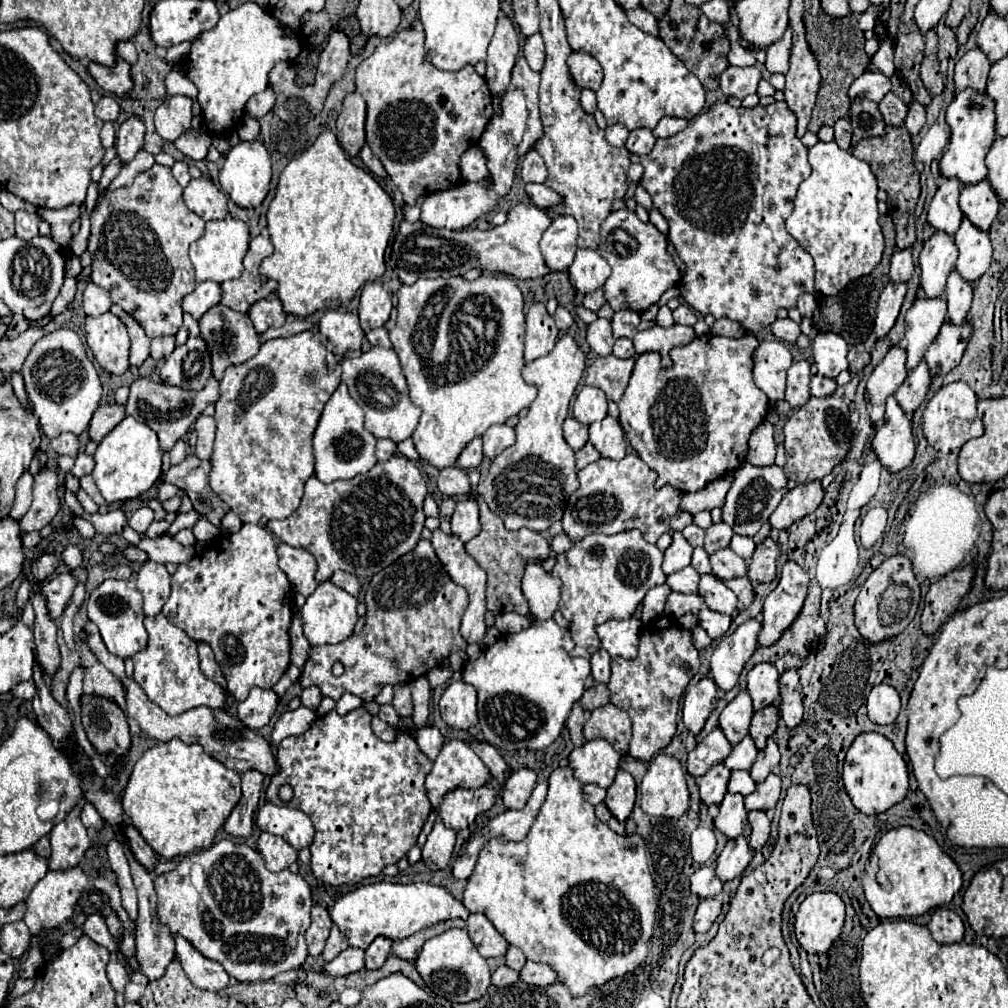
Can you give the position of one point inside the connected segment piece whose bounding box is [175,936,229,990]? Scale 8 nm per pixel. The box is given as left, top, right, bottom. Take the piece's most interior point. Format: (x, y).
(204, 973)

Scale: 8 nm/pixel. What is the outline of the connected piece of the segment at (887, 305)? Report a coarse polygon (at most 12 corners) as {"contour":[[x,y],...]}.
{"contour":[[887,284],[877,302],[877,338],[893,328],[905,284]]}

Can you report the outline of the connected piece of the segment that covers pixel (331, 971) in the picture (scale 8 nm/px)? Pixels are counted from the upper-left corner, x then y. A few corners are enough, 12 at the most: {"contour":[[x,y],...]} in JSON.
{"contour":[[347,948],[323,974],[347,976],[363,968],[363,950]]}

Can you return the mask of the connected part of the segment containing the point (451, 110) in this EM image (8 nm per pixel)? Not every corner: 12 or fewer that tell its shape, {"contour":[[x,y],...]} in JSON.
{"contour":[[407,28],[355,71],[365,138],[407,204],[463,184],[489,124],[469,64]]}

